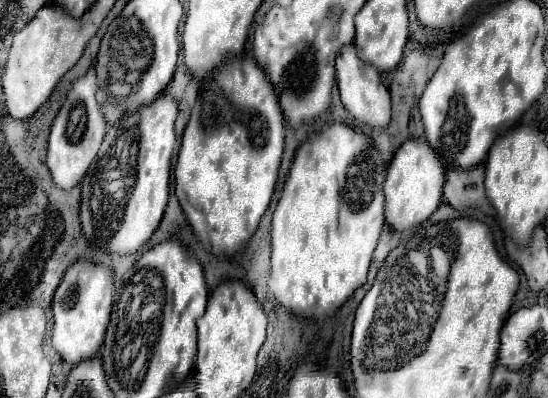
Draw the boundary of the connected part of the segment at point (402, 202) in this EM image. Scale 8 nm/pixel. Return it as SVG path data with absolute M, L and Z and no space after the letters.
M424 137L404 141L400 149L394 153L394 159L388 167L384 181L386 223L394 231L406 231L420 225L440 205L442 187L444 187L444 167L440 163L440 157L430 149L428 141Z

